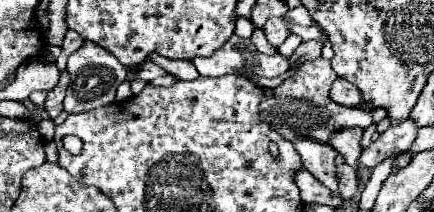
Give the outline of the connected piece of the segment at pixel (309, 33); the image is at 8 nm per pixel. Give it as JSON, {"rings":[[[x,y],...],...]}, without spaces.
{"rings":[[[284,17],[286,19],[286,23],[288,23],[288,29],[292,31],[292,33],[296,33],[298,37],[302,37],[302,41],[314,41],[314,39],[324,39],[324,37],[328,37],[324,31],[320,31],[320,27],[316,27],[316,25],[310,25],[310,27],[300,27],[300,25],[294,25],[292,21],[288,21],[288,17]]]}

